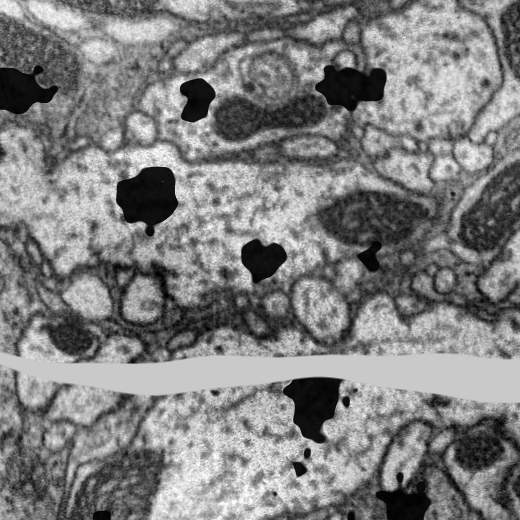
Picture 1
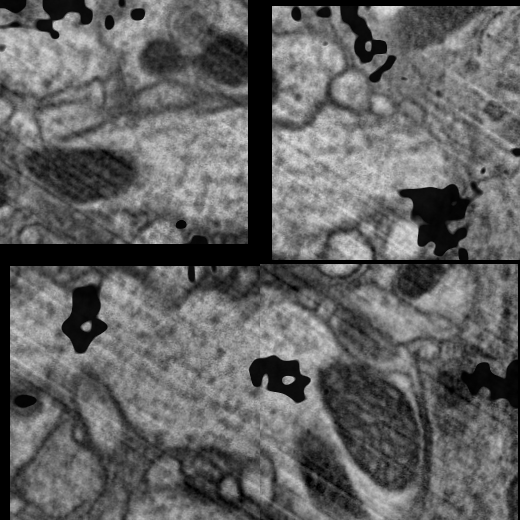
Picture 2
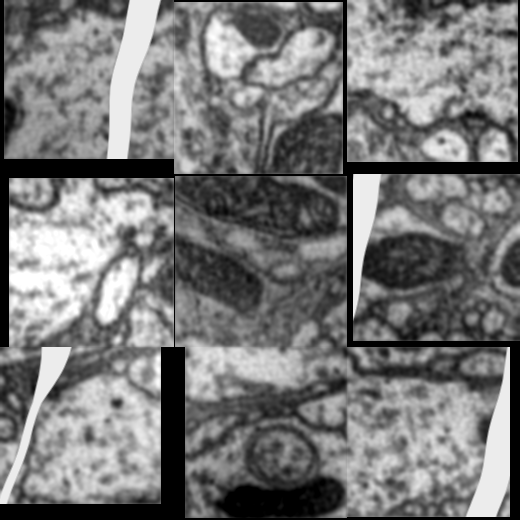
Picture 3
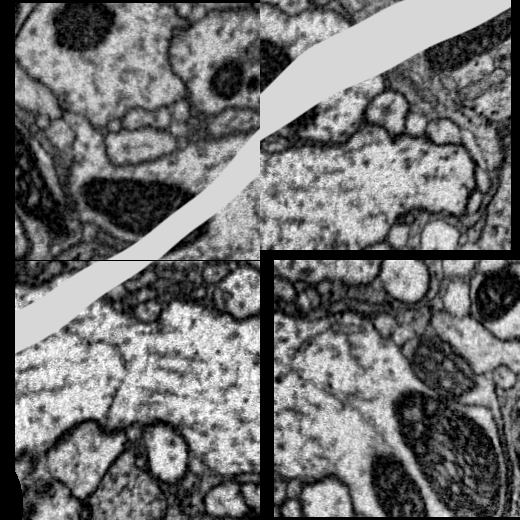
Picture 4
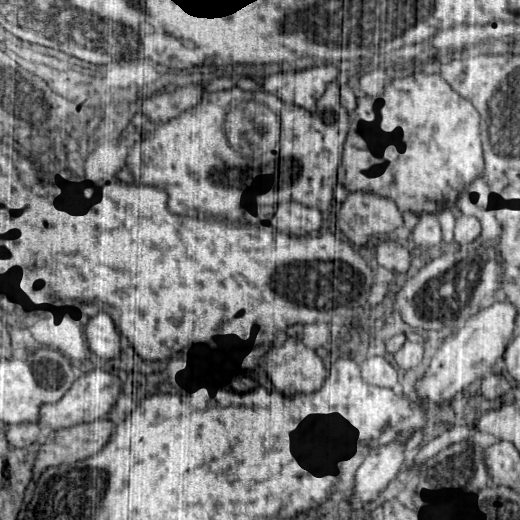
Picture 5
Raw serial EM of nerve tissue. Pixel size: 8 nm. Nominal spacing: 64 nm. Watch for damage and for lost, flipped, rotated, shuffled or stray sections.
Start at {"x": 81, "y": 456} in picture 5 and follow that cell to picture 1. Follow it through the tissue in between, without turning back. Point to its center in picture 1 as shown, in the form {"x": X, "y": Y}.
{"x": 111, "y": 434}

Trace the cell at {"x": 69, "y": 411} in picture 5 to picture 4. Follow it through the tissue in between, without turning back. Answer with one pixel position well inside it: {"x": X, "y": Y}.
{"x": 482, "y": 352}

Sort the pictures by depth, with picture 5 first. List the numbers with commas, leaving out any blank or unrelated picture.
5, 3, 1, 2, 4

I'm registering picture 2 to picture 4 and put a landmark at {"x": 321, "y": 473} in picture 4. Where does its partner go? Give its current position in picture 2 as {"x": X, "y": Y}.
{"x": 257, "y": 446}

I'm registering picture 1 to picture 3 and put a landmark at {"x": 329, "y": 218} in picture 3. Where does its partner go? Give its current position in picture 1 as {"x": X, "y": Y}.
{"x": 148, "y": 2}

